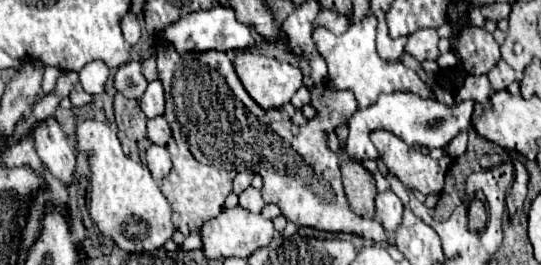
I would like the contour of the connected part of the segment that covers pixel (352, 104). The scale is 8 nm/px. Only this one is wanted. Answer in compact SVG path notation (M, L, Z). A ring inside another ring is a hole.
M167 46L159 50L155 58L159 80L169 96L167 106L173 110L167 110L165 116L177 128L173 130L173 140L167 144L173 168L161 180L161 192L173 208L173 224L177 230L187 236L189 232L201 230L203 222L215 218L223 210L227 194L231 194L231 184L239 170L237 164L249 162L249 170L265 170L265 180L269 180L265 182L269 198L263 200L277 204L289 222L325 232L353 232L375 242L387 240L377 220L365 220L349 208L341 184L339 156L327 146L327 136L357 110L357 98L351 90L315 87L310 104L317 114L299 127L283 110L257 112L257 104L247 102L247 94L225 52L177 54ZM225 76L235 76L235 92L229 88ZM279 178L283 188L279 188Z

